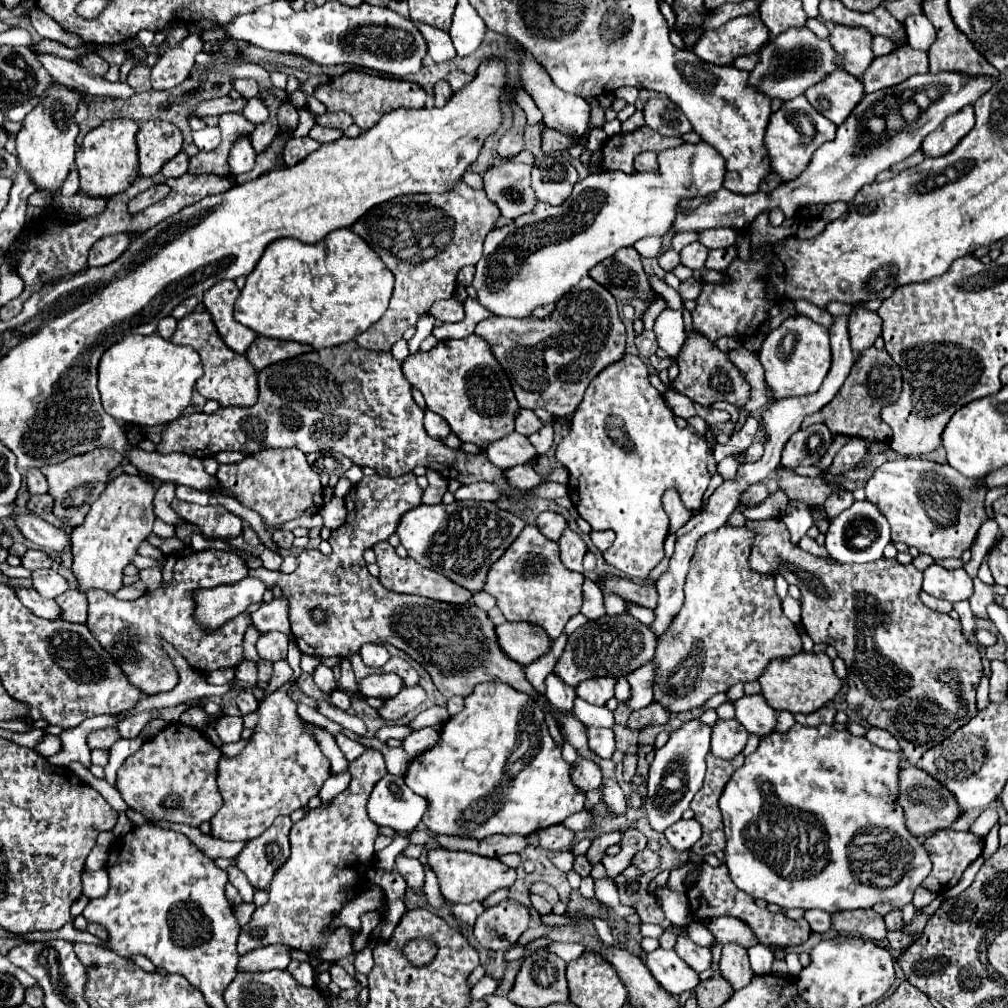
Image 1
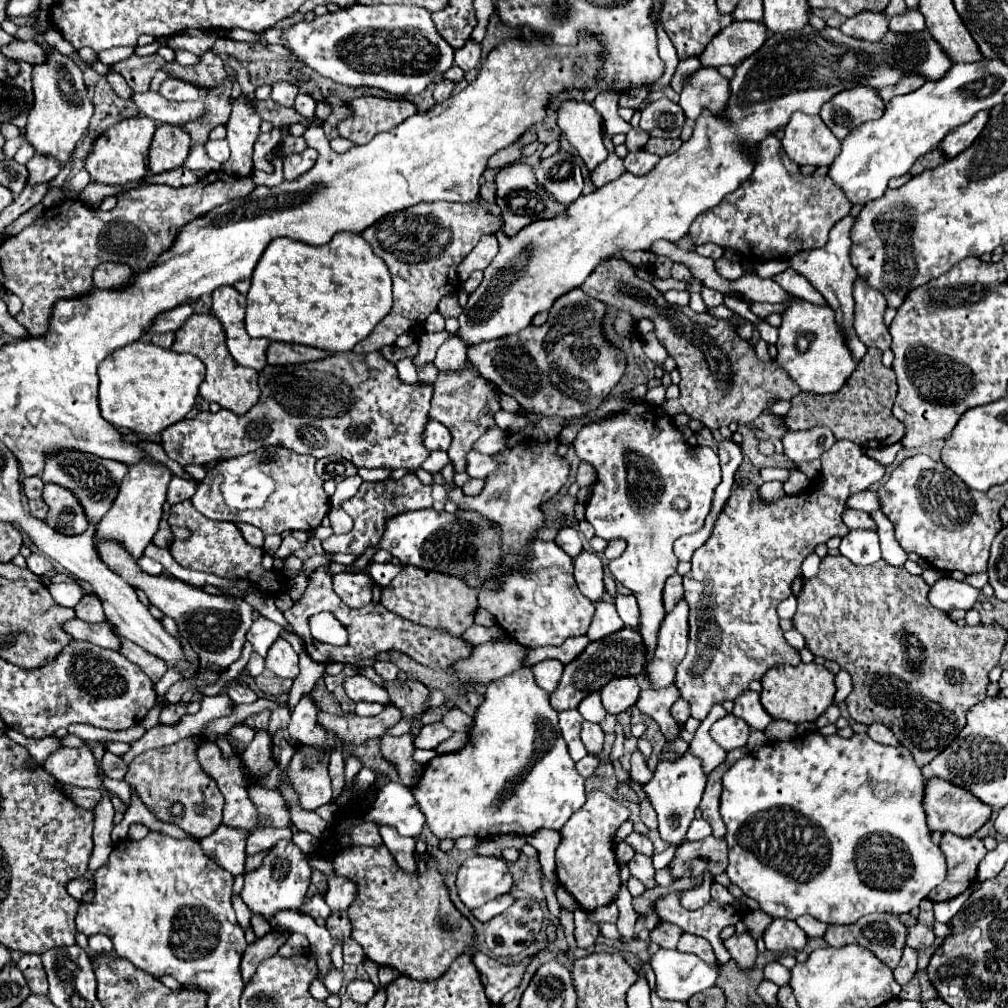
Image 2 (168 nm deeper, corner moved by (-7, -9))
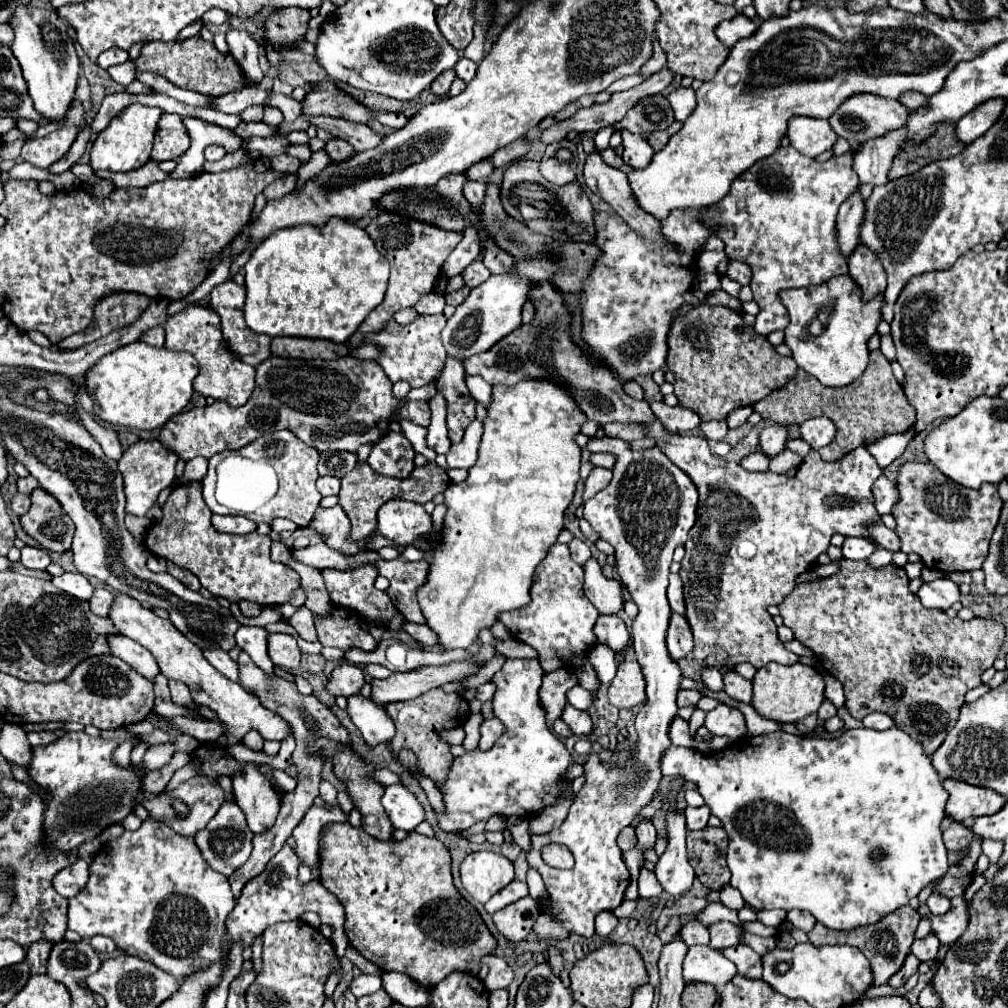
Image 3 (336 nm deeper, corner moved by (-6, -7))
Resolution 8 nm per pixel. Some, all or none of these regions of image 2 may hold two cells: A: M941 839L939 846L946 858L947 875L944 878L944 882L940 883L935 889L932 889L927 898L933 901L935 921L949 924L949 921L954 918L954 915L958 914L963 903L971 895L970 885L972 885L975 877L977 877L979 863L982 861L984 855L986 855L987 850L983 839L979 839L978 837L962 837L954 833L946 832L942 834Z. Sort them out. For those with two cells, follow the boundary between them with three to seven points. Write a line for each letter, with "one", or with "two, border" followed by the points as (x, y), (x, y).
A: two, border (970, 889), (947, 900), (933, 902)

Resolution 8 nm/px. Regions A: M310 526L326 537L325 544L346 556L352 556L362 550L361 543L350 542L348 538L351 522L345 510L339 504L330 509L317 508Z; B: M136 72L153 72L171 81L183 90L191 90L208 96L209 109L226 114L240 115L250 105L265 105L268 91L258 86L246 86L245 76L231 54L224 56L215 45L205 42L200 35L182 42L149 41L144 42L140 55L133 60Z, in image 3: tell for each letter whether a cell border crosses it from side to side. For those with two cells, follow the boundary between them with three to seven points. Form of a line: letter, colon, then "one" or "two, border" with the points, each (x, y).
A: one
B: two, border (245, 86), (224, 94), (212, 96), (209, 99)

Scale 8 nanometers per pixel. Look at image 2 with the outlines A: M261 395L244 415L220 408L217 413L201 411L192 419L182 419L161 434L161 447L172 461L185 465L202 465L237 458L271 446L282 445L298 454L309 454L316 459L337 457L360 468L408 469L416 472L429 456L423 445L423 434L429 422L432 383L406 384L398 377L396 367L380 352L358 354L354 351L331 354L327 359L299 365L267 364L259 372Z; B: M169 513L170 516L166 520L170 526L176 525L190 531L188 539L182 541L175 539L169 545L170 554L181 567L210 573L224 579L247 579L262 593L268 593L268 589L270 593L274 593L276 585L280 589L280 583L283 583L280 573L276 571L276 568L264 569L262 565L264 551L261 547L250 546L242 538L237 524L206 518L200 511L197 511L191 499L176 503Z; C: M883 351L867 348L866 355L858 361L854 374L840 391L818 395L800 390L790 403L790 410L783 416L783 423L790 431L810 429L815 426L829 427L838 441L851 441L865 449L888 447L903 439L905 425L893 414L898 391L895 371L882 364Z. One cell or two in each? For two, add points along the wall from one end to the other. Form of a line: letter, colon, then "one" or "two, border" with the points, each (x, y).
A: one
B: one
C: one

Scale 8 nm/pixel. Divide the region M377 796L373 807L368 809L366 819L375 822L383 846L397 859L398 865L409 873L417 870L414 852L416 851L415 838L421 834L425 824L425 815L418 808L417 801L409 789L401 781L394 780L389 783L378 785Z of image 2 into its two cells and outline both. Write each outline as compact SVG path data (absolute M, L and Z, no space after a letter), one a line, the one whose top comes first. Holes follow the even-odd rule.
M394 780L378 785L373 807L368 809L366 819L375 824L394 827L399 835L416 838L425 824L425 815L418 808L417 801L401 781Z
M377 824L383 846L397 859L398 865L409 873L417 870L414 852L416 851L415 838L404 837L395 831L394 827L385 824Z

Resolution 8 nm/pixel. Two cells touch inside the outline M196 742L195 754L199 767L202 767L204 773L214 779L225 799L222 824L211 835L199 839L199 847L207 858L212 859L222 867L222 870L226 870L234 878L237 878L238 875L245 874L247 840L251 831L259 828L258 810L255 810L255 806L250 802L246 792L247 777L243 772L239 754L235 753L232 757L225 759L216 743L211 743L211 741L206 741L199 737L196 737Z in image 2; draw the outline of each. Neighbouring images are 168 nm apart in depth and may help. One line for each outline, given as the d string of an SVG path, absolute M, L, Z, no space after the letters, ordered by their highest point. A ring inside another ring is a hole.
M196 737L197 748L195 748L195 754L198 759L199 767L202 767L204 773L207 773L222 793L225 799L223 807L223 823L230 827L238 827L244 829L249 834L251 831L259 828L258 824L258 810L255 810L255 806L250 802L250 798L246 792L247 777L243 772L243 765L240 761L239 754L235 753L230 758L223 758L221 750L216 746L216 743L206 741Z
M222 824L206 837L199 839L199 847L207 858L218 863L234 878L245 874L249 833L238 827Z

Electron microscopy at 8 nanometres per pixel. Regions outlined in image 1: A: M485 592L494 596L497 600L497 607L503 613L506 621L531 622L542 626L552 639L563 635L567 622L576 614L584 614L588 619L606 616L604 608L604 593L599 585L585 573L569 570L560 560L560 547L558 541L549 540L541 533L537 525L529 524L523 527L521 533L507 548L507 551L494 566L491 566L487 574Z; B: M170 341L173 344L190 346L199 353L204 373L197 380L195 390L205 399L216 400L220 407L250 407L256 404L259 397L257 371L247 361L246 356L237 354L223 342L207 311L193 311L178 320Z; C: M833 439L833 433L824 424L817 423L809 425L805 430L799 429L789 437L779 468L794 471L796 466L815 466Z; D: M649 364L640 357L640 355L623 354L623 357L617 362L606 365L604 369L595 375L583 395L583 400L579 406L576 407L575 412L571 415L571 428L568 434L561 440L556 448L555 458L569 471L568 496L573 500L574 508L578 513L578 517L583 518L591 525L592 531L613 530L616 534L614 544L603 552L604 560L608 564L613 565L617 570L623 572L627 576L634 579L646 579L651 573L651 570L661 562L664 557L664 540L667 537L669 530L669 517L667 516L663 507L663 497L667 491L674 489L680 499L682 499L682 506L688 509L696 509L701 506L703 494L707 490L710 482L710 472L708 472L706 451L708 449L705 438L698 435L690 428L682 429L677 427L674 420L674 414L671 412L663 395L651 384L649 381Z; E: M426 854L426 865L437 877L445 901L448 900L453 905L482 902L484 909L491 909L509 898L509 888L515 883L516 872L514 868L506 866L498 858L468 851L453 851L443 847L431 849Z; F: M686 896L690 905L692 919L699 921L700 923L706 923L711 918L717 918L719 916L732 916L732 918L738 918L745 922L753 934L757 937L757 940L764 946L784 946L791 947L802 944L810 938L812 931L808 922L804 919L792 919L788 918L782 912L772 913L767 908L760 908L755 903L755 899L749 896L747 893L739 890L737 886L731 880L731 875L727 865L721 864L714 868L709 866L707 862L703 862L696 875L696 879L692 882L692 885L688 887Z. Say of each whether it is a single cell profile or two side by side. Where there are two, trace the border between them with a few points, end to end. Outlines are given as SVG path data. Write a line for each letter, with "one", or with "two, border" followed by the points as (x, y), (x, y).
A: two, border (586, 575), (581, 585), (580, 612)
B: one
C: one
D: one
E: two, border (508, 888), (501, 887), (496, 889), (482, 901)
F: one

